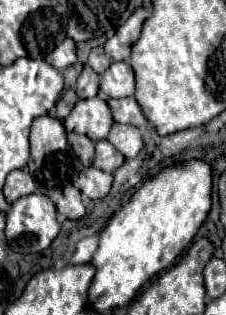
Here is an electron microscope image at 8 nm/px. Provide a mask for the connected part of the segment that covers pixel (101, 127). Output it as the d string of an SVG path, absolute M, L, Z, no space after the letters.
M97 95L91 99L77 101L69 117L63 121L63 125L67 131L87 135L91 141L101 141L109 135L113 117L107 101Z

